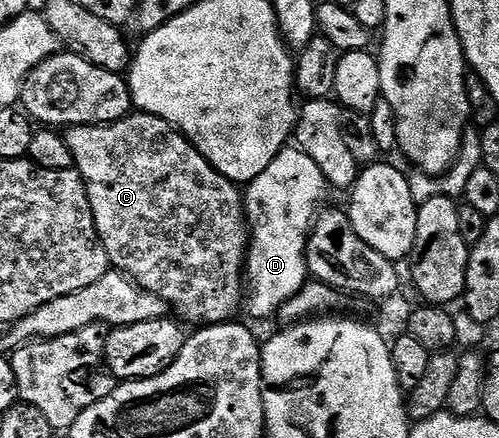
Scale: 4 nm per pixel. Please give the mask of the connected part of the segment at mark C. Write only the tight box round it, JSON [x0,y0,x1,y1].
[63,111,251,327]

